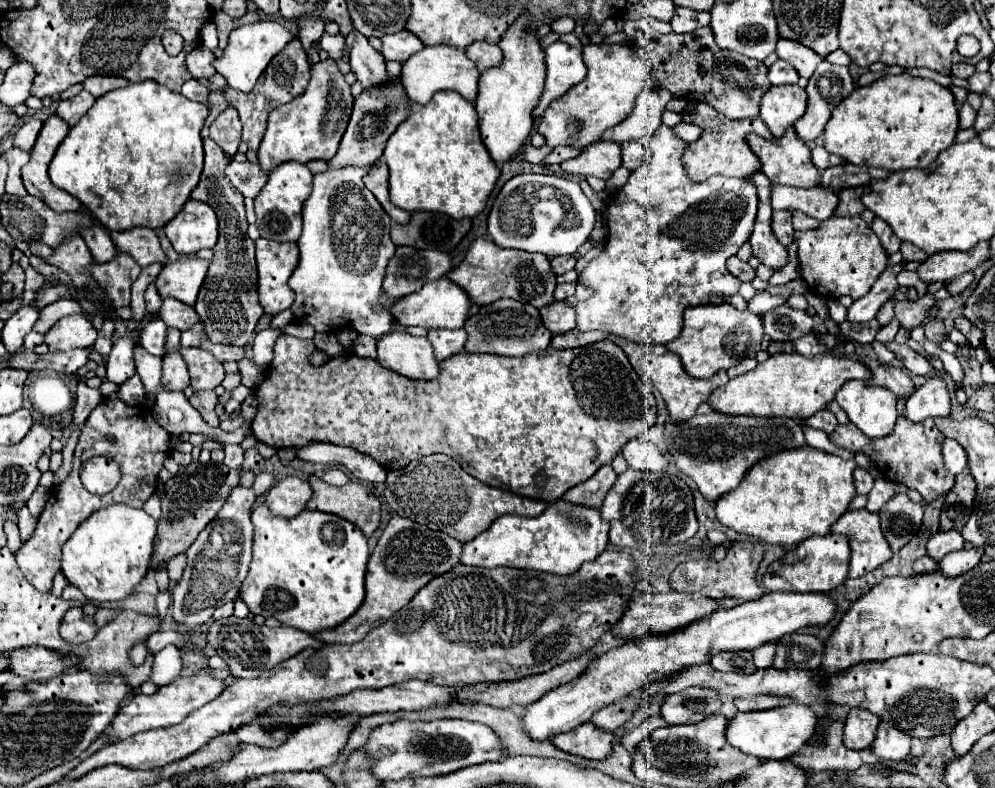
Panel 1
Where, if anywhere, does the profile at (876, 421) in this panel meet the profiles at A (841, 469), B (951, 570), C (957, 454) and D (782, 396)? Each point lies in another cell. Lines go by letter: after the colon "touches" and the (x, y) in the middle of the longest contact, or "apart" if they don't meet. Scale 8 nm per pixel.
A: apart
B: apart
C: apart
D: touches (846, 382)

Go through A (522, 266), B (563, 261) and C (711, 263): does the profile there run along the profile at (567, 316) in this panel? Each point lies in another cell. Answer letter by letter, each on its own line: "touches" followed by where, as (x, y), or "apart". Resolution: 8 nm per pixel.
A: touches (547, 305)
B: apart
C: touches (576, 317)

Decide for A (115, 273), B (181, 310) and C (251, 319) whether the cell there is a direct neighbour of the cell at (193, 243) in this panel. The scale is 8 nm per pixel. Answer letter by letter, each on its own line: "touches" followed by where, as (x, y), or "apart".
A: apart
B: apart
C: touches (215, 214)

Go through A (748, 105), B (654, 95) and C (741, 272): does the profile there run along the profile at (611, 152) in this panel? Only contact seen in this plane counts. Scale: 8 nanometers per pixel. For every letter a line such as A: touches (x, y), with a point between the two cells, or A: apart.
A: apart
B: touches (611, 141)
C: apart

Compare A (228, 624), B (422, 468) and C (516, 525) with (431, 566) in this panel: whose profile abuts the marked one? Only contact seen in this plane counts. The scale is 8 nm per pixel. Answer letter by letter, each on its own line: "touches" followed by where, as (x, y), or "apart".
A: touches (319, 639)
B: touches (447, 534)
C: touches (461, 553)

